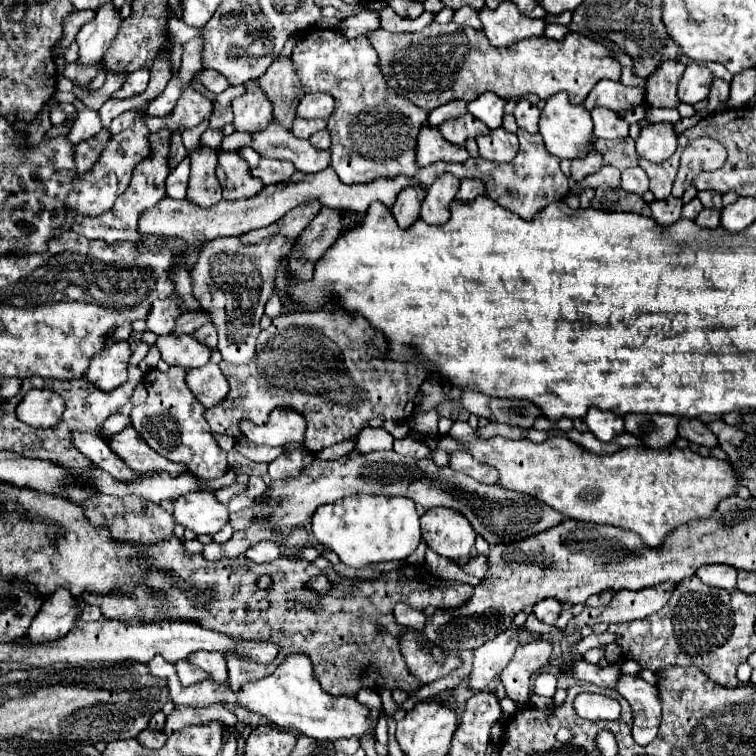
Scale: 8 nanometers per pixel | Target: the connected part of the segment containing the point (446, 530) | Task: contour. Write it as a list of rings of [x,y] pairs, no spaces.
[[[445,506],[429,508],[421,516],[421,532],[431,550],[455,562],[465,562],[471,556],[477,536],[463,514]]]

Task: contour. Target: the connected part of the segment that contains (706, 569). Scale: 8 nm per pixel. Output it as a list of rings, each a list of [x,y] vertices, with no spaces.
[[[711,564],[711,566],[701,566],[695,576],[705,582],[707,586],[713,588],[723,588],[723,590],[735,590],[737,582],[737,570],[725,564]]]

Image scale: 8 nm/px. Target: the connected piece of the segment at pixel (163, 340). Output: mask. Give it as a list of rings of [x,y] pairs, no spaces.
[[[159,336],[157,346],[167,364],[181,366],[185,370],[205,366],[211,360],[211,348],[193,336]]]

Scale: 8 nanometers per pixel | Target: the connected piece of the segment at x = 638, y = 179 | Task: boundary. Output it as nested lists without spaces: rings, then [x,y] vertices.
[[[639,166],[627,168],[621,172],[621,188],[625,192],[633,192],[633,194],[643,196],[649,190],[649,178],[643,172],[643,168],[639,168]]]

